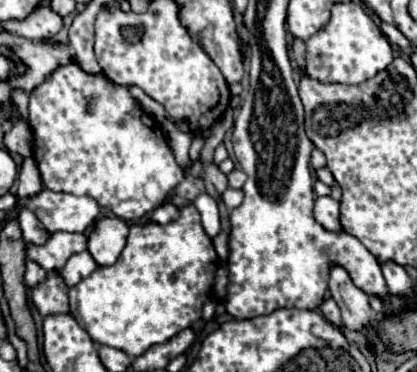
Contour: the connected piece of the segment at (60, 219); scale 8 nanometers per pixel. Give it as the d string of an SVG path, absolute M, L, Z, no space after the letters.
M42 189L42 193L30 197L28 205L50 233L84 233L100 215L100 205L92 197L56 193L50 189Z

